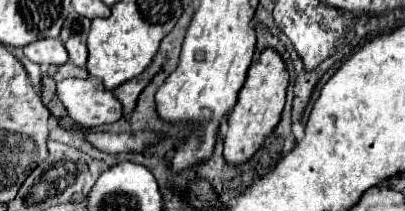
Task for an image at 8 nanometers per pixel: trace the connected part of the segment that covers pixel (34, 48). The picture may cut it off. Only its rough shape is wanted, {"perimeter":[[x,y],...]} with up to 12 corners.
{"perimeter":[[58,38],[36,40],[22,50],[36,64],[66,64]]}

